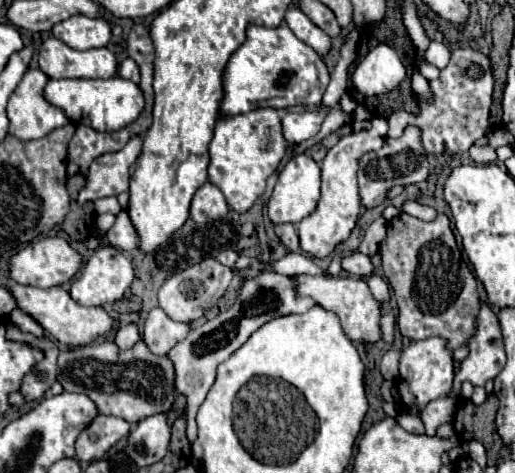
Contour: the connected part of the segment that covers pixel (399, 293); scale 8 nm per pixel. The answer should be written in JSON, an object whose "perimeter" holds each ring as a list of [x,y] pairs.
{"perimeter":[[[401,212],[387,224],[387,238],[379,244],[379,254],[383,258],[385,278],[397,298],[401,336],[409,340],[439,336],[447,340],[449,350],[467,344],[467,338],[475,332],[479,294],[475,276],[461,266],[461,252],[451,232],[449,218],[439,214],[433,222],[423,222]]]}

